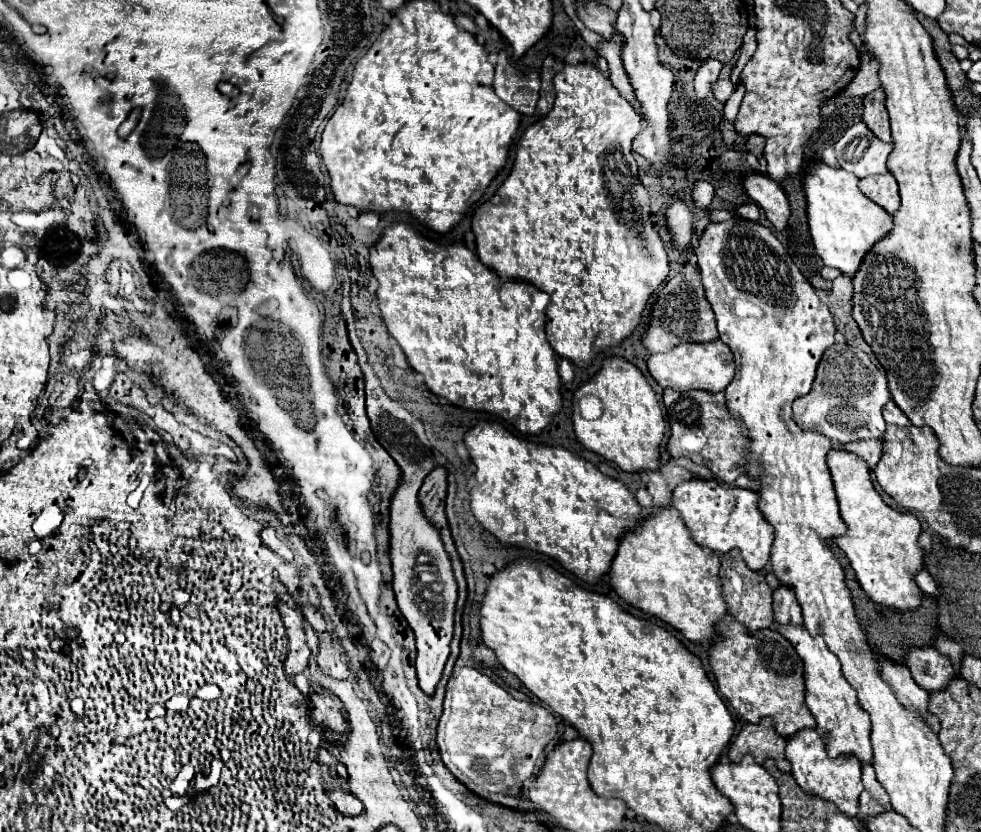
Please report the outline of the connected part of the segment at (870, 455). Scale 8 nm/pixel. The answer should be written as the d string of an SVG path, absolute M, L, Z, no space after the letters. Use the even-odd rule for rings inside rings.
M880 440L848 442L848 444L840 444L838 448L840 448L840 450L846 450L846 452L854 452L854 454L858 454L860 458L864 458L870 470L874 470L874 466L878 464L878 460L880 460L880 456L882 456L882 444L880 444Z

